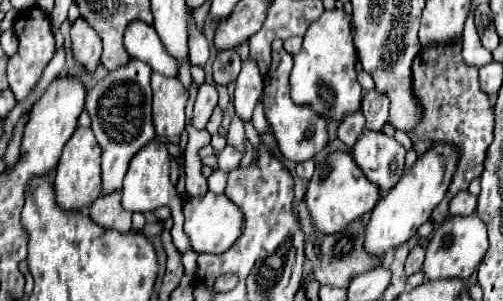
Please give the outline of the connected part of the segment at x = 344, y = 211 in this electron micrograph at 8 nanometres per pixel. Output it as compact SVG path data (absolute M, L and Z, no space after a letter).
M341 150L331 152L321 164L317 164L315 174L313 174L307 194L305 194L305 202L307 202L307 208L311 212L315 226L327 234L335 234L335 232L343 230L349 222L371 212L375 208L375 204L379 202L379 198L381 198L381 194L379 194L377 184L371 184L367 180L367 176L363 176L361 168L355 164L353 156L349 152L341 152Z

